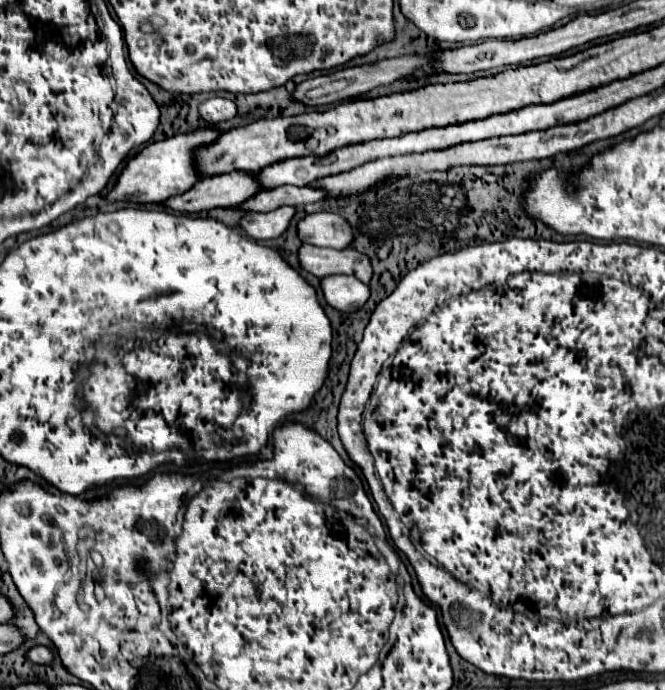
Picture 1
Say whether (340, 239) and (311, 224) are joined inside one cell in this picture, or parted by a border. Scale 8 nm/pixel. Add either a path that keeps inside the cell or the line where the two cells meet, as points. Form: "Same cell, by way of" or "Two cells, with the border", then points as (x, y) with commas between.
Same cell, by way of (339, 240)

